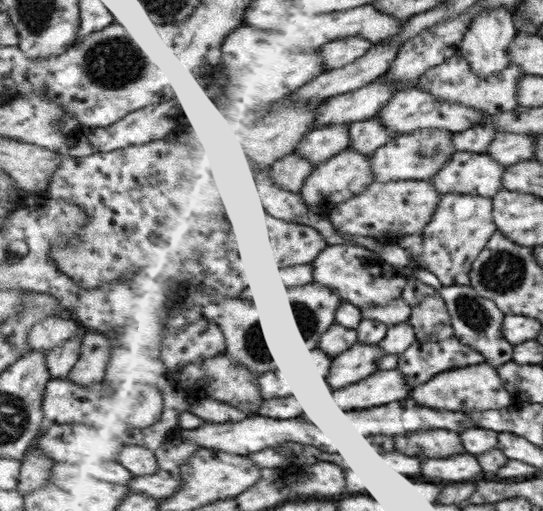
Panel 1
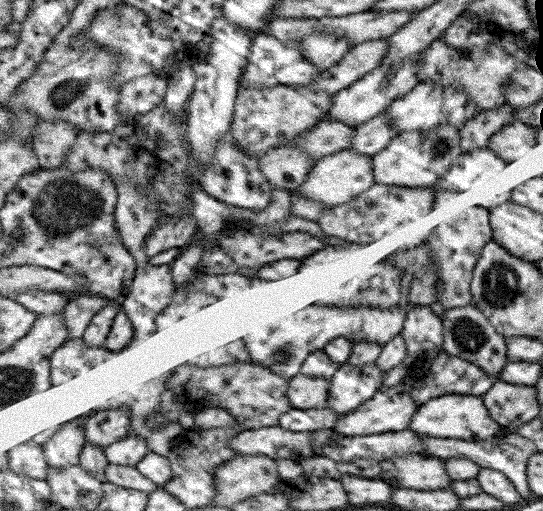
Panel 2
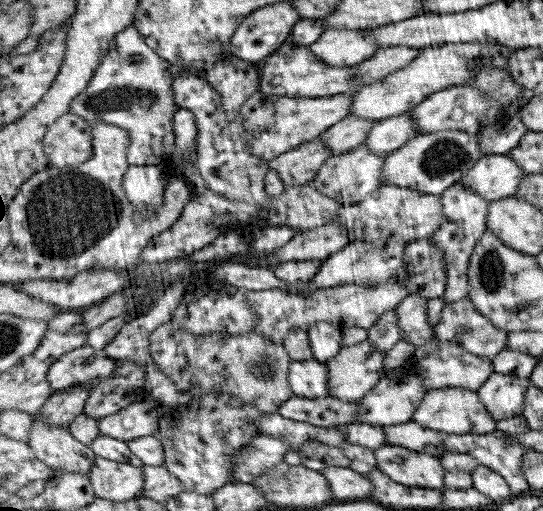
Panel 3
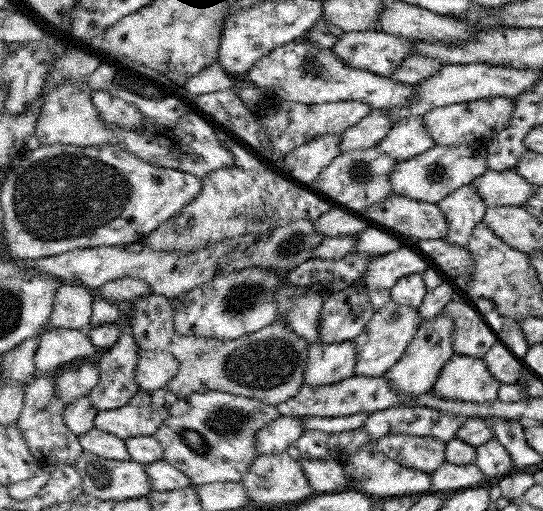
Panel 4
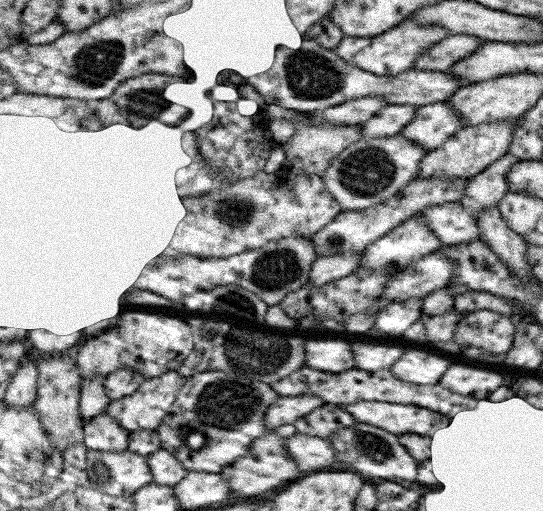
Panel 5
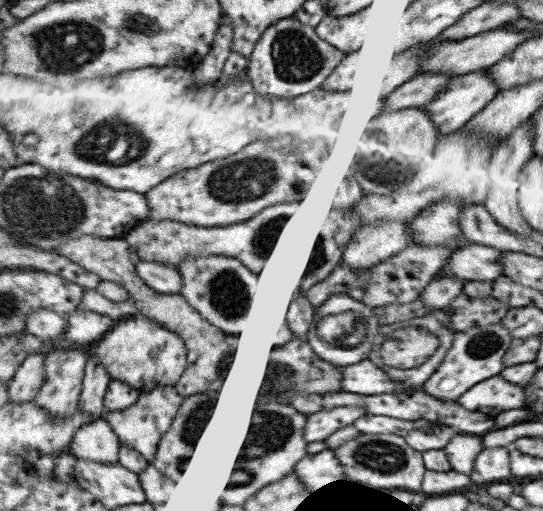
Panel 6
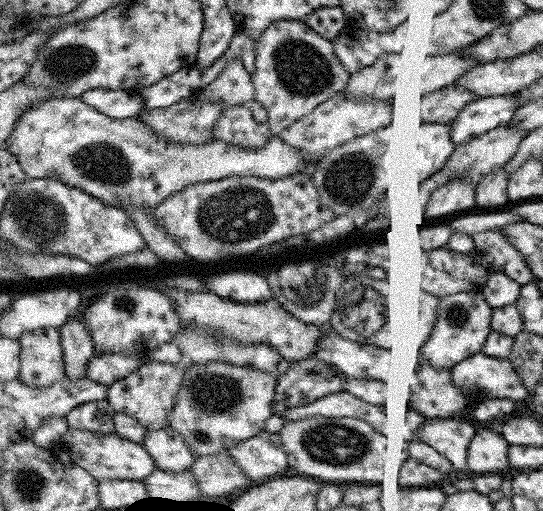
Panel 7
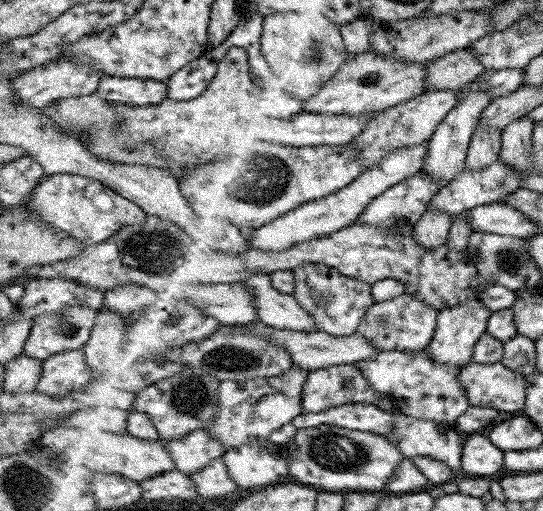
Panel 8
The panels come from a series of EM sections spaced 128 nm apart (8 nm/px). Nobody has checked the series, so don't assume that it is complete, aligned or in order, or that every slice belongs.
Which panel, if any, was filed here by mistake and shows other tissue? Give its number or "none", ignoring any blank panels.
none

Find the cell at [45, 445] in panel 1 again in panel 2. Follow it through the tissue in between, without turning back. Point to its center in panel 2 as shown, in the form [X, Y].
[104, 429]

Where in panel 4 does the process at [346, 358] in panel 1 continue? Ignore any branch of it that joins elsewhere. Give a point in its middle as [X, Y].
[390, 335]

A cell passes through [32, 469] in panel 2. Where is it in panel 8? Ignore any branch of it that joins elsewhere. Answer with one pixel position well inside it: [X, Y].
[23, 374]

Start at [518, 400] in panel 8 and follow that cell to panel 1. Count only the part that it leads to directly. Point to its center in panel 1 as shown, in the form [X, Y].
[477, 388]

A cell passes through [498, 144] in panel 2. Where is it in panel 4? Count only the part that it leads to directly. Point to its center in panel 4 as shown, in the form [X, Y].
[539, 168]

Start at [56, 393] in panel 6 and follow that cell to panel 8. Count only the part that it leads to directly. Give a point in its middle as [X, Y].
[67, 372]

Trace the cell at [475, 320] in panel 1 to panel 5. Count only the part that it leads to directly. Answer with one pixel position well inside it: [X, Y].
[489, 330]

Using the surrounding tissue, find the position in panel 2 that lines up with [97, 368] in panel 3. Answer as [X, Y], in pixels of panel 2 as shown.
[90, 356]

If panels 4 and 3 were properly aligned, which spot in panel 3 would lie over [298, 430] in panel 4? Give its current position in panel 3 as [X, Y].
[299, 435]

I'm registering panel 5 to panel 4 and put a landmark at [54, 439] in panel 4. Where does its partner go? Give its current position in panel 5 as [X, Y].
[67, 438]

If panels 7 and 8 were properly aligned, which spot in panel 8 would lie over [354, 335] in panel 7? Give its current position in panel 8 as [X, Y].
[372, 349]

